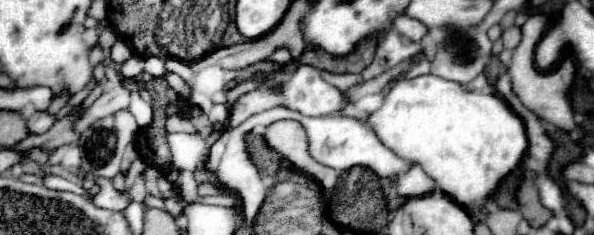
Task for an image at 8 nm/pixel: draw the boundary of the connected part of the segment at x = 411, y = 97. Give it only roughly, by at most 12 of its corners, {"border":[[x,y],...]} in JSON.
{"border":[[397,81],[365,123],[483,209],[527,151],[499,95]]}

